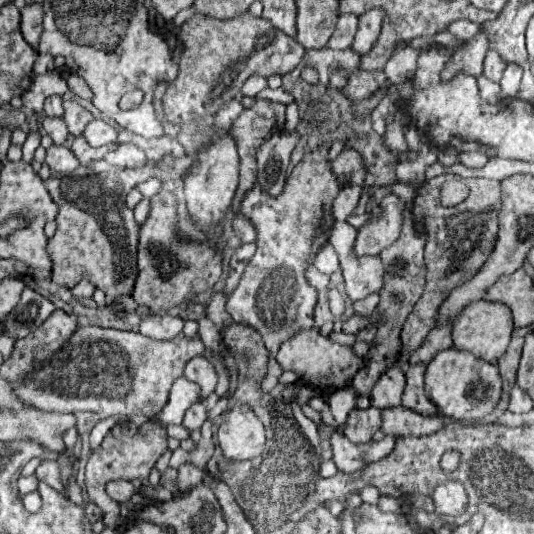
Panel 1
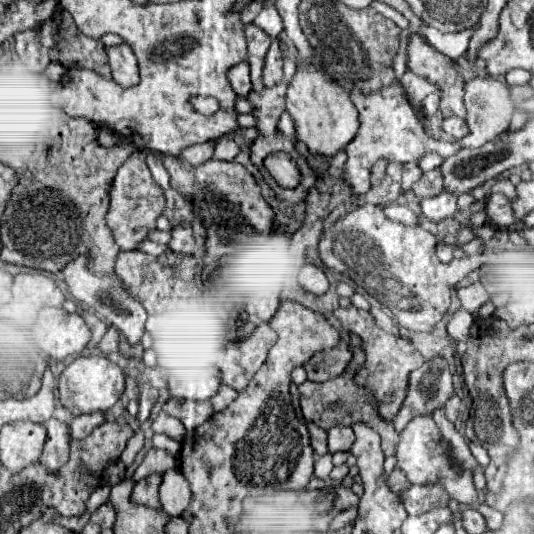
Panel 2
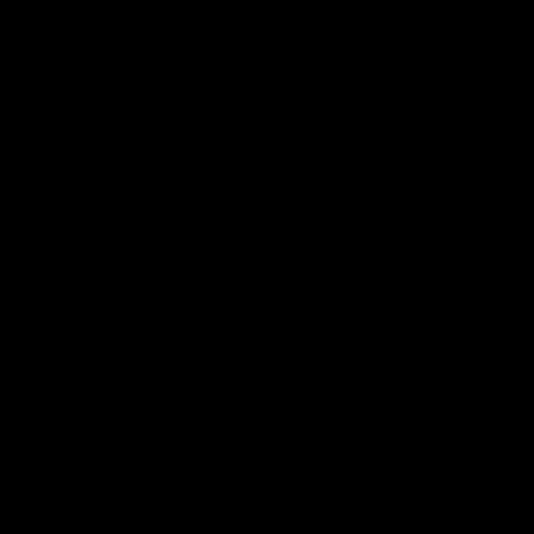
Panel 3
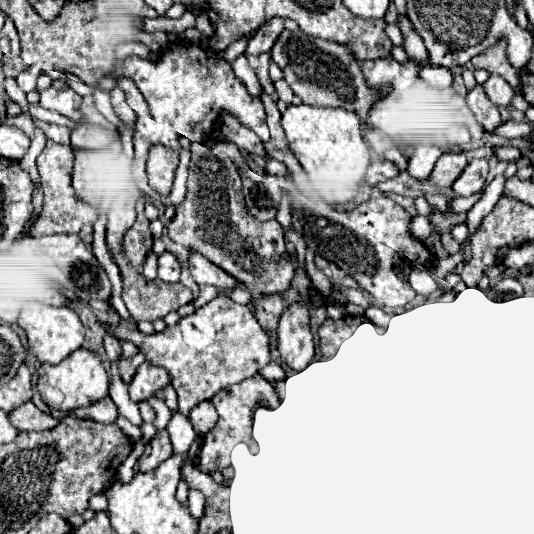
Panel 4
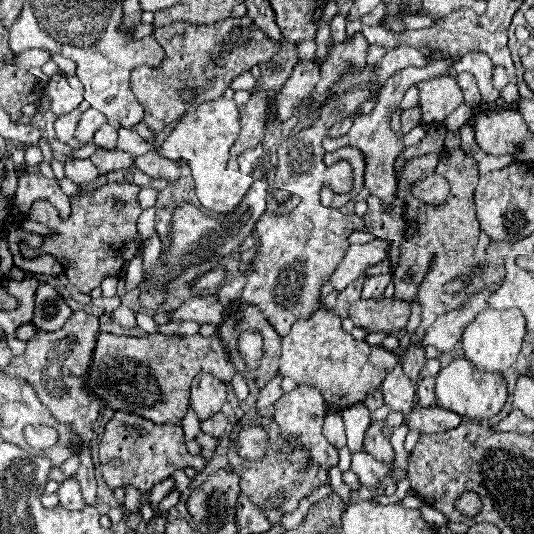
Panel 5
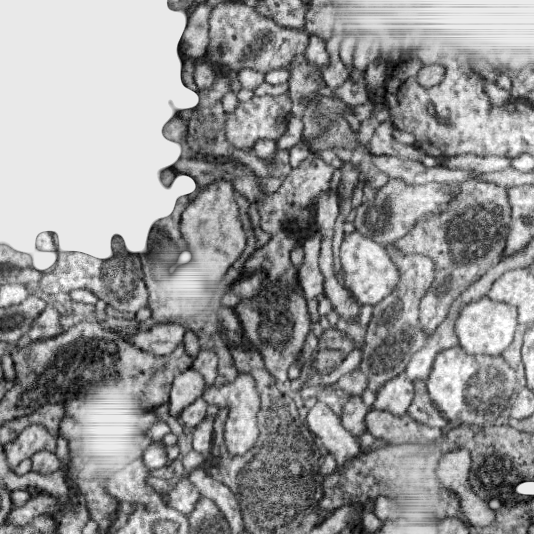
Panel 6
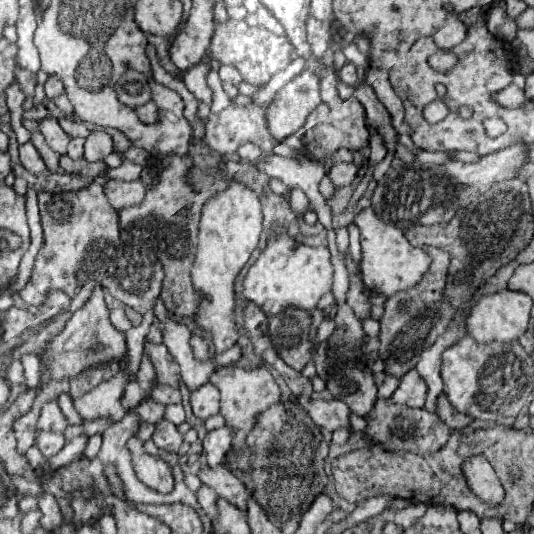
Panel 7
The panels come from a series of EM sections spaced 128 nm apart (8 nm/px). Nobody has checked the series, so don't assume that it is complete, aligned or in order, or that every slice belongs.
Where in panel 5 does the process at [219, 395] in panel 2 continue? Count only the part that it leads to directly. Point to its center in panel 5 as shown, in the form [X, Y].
[334, 428]

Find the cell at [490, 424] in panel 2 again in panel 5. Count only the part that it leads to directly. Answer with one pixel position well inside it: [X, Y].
[57, 362]

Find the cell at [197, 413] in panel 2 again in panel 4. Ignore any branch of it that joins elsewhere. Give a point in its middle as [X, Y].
[167, 395]

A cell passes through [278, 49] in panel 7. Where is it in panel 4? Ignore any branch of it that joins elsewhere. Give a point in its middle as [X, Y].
[323, 73]

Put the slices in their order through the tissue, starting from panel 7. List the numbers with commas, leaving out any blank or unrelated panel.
7, 6, 1, 5, 4, 2

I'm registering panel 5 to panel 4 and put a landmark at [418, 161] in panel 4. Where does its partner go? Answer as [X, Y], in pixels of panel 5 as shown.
[139, 162]

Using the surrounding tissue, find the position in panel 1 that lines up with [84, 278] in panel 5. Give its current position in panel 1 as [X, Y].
[69, 273]

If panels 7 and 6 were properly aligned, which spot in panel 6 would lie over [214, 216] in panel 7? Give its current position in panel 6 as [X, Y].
[202, 225]

